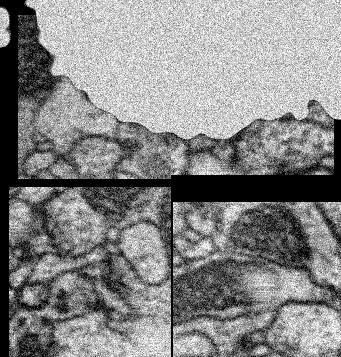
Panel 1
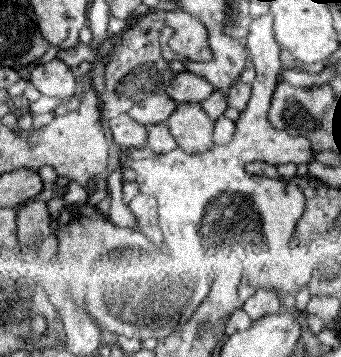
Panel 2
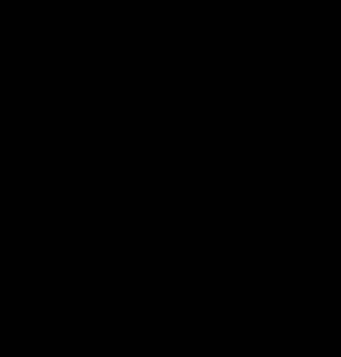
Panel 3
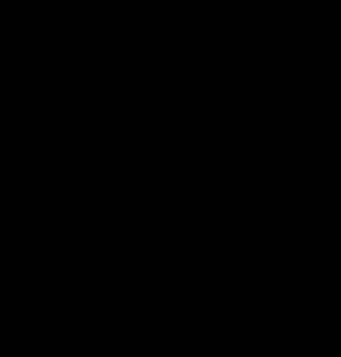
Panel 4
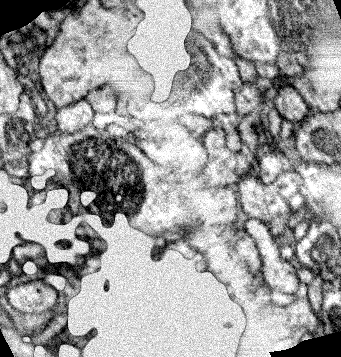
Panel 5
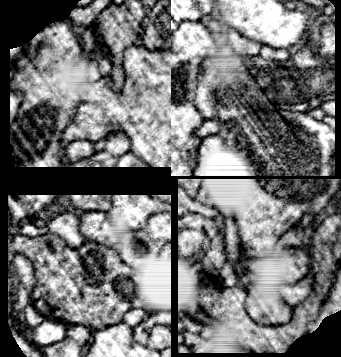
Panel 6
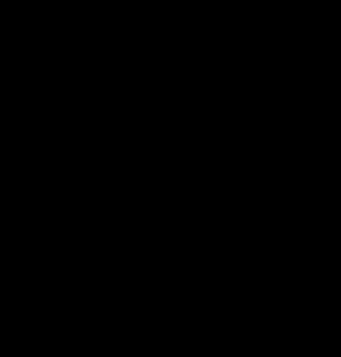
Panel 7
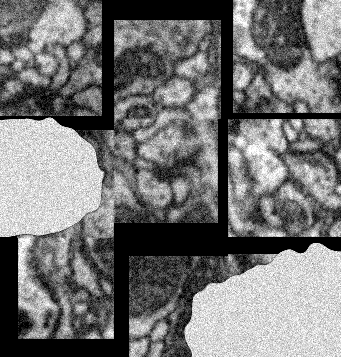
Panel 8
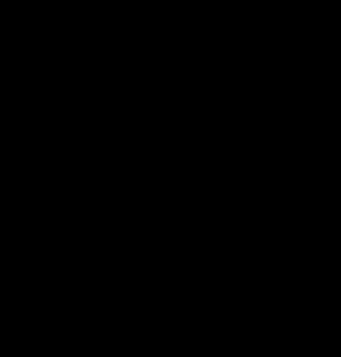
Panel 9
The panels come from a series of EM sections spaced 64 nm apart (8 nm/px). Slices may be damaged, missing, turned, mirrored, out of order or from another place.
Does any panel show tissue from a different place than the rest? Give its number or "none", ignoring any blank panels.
1

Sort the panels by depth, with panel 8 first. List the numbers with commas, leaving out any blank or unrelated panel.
8, 6, 2, 5

